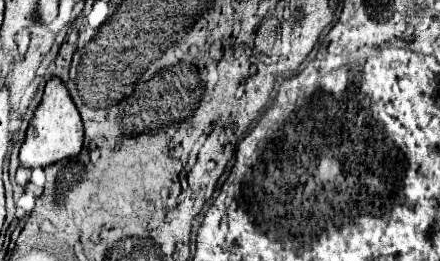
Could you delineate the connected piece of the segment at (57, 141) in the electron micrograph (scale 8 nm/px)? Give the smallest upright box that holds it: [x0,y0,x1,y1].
[20,77,84,167]

